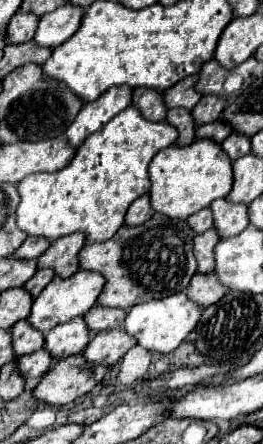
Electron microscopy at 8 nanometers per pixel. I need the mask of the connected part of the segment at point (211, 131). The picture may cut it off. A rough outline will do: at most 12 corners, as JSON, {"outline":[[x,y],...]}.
{"outline":[[212,122],[196,128],[196,138],[210,138],[216,144],[226,140],[230,126]]}

